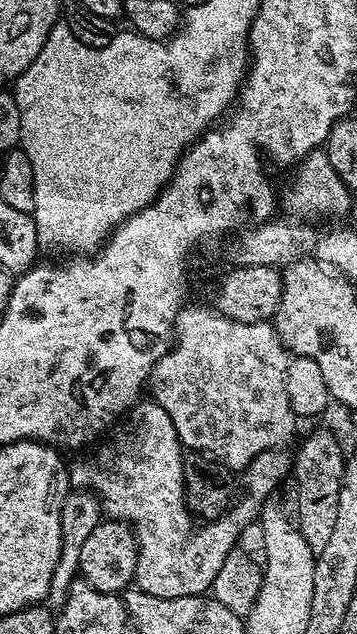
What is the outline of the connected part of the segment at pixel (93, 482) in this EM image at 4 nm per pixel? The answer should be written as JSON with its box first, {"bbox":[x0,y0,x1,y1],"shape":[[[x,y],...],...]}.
{"bbox":[70,401,290,597],"shape":[[[141,401],[128,412],[123,422],[107,436],[107,439],[108,444],[97,455],[71,464],[70,483],[73,488],[91,491],[100,500],[103,514],[109,520],[126,523],[131,527],[136,534],[138,545],[138,565],[134,583],[139,590],[154,597],[190,597],[205,594],[211,588],[214,577],[218,577],[218,569],[222,569],[226,557],[237,546],[236,538],[239,537],[240,530],[251,519],[253,522],[258,505],[274,496],[272,494],[275,493],[276,486],[284,478],[287,480],[290,475],[290,459],[288,455],[284,456],[283,450],[263,451],[242,475],[244,487],[253,500],[246,500],[244,507],[237,506],[231,513],[225,513],[218,519],[205,522],[195,531],[192,528],[194,516],[184,501],[186,451],[174,429],[174,421],[170,421],[170,413],[166,413],[166,409],[162,409],[154,401]]]}

